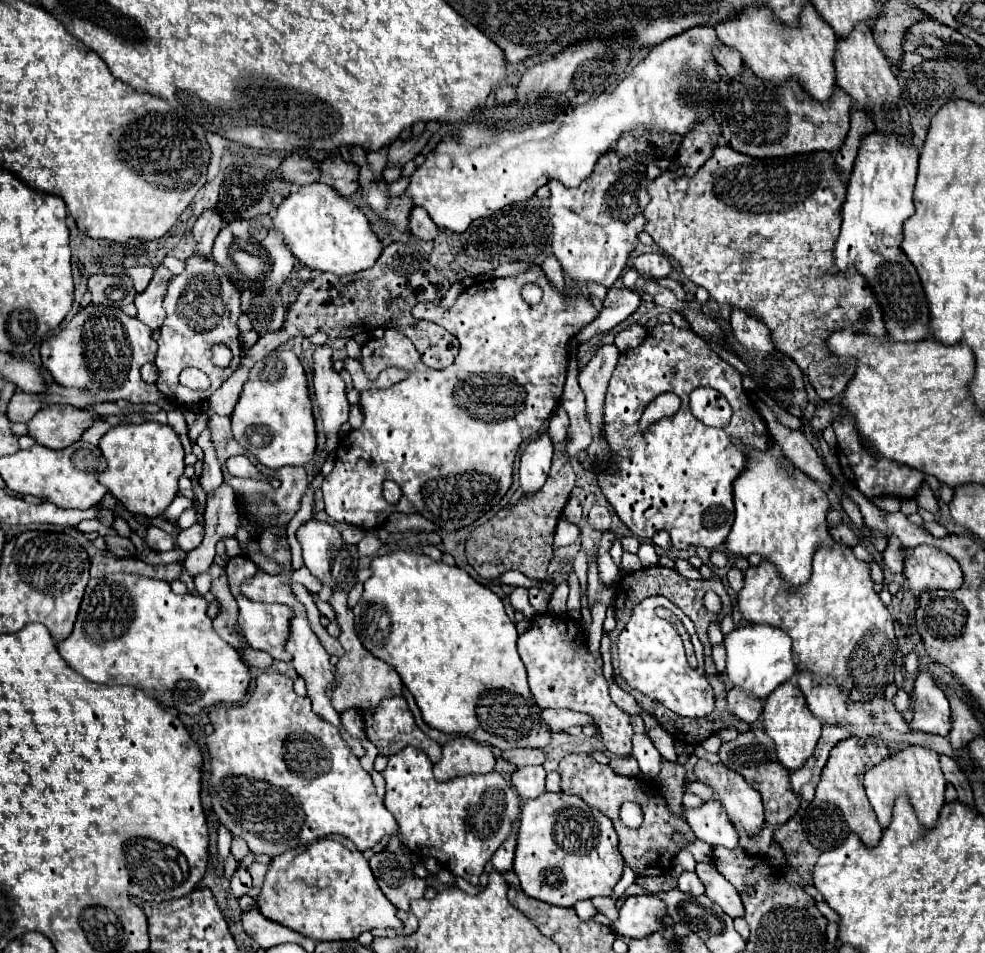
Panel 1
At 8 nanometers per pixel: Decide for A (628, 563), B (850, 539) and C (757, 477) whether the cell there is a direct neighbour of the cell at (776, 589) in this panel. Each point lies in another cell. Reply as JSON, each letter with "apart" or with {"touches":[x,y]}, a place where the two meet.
{"A":"apart","B":{"touches":[843,544]},"C":{"touches":[810,574]}}

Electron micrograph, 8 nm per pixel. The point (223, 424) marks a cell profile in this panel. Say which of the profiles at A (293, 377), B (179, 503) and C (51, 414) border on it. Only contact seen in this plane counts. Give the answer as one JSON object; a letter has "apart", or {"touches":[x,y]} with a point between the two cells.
{"A":{"touches":[234,438]},"B":"apart","C":"apart"}

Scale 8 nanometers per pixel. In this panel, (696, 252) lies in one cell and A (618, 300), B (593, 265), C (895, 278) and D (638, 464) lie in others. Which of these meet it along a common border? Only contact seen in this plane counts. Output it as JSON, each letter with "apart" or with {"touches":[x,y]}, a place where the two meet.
{"A":"apart","B":{"touches":[646,205]},"C":{"touches":[850,269]},"D":"apart"}

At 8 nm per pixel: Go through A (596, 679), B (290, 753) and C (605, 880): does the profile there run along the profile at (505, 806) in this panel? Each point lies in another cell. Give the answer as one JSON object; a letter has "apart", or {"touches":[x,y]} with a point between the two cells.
{"A":"apart","B":{"touches":[392,815]},"C":{"touches":[519,813]}}

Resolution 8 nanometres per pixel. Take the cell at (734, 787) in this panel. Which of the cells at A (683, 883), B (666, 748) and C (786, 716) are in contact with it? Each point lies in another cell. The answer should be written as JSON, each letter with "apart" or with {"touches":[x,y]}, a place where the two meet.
{"A":"apart","B":"apart","C":"apart"}

